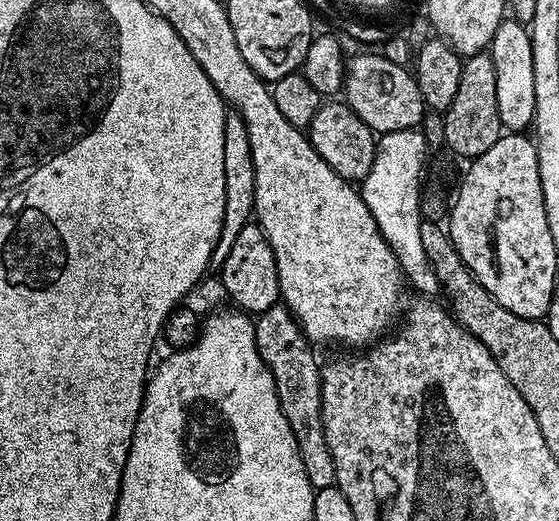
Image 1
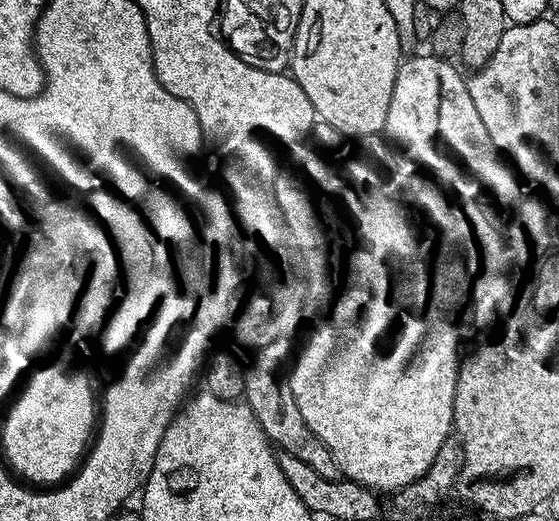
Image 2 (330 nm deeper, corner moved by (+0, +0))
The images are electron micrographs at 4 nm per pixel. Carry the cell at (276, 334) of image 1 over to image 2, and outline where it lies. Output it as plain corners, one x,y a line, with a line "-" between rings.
284,338
275,339
261,344
255,349
253,356
256,357
250,362
247,361
244,370
244,400
248,409
252,411
254,418
258,418
262,430
279,451
294,454
294,458
306,462
306,466
310,466
310,470
317,474
322,474
322,478
339,480
340,467
338,462
334,462
334,454
330,454
330,450
316,437
314,430
306,426
306,418
302,418
298,402
294,402
294,394
286,379
286,361
290,356
289,341

